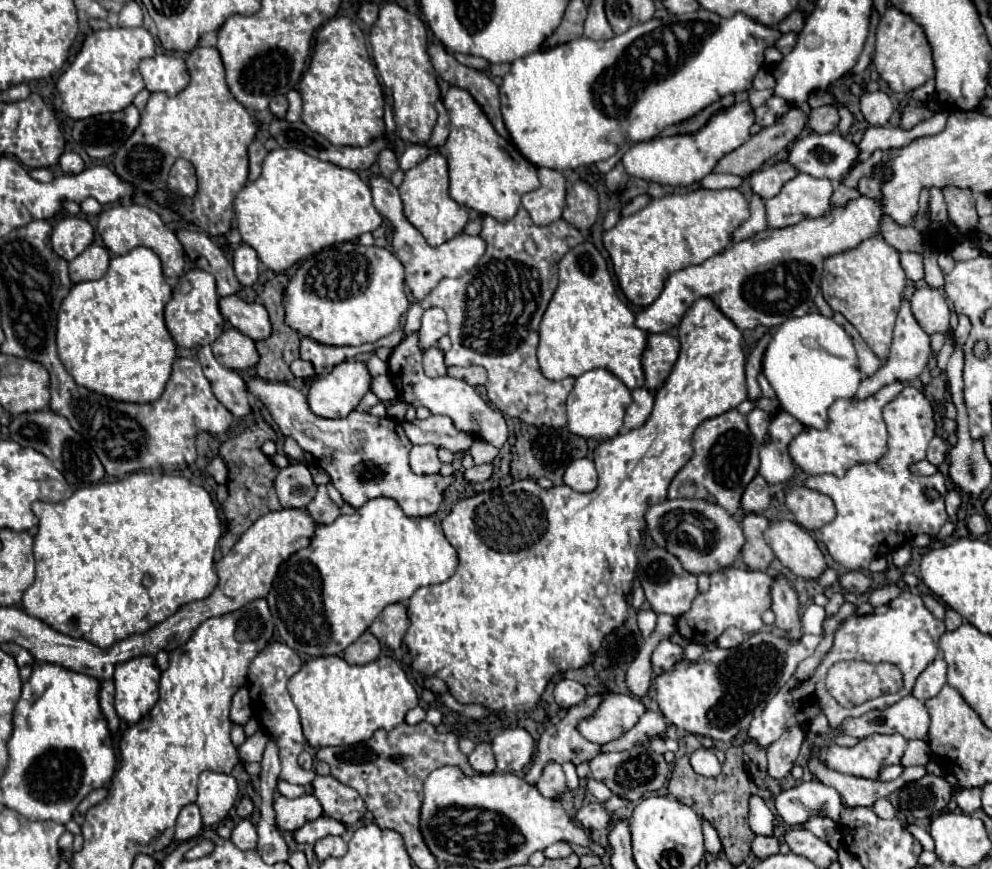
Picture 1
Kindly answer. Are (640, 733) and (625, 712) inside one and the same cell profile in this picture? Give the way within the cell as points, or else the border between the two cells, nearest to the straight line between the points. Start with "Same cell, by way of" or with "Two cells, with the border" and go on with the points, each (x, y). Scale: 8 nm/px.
Two cells, with the border (600, 745), (614, 741), (614, 738), (618, 738), (618, 736), (633, 728), (647, 710)

